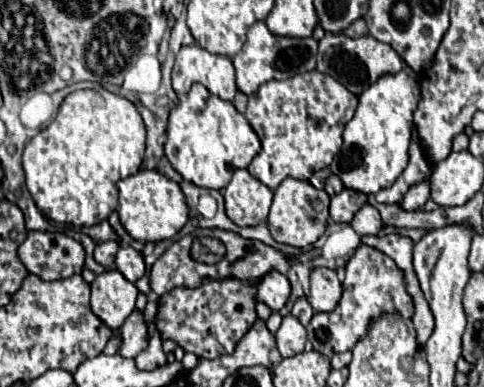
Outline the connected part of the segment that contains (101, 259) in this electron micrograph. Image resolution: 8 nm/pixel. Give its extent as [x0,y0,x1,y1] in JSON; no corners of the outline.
[95,242,119,266]

